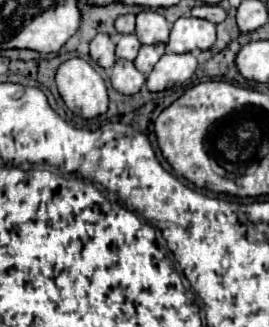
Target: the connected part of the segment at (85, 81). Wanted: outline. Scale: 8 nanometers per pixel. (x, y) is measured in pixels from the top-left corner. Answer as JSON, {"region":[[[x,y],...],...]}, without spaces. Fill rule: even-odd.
{"region":[[[70,58],[58,68],[56,86],[64,104],[82,118],[90,120],[108,110],[104,80],[82,58]]]}

